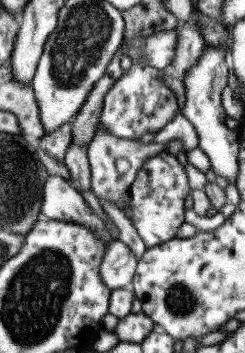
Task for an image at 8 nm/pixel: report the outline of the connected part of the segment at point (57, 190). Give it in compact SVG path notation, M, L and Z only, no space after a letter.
M51 175L44 181L42 188L42 218L73 221L89 227L91 231L97 231L106 246L112 241L103 221L93 213L77 189L69 186L67 181L57 175Z

